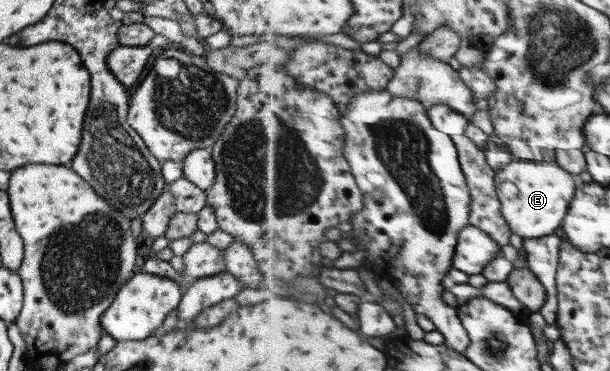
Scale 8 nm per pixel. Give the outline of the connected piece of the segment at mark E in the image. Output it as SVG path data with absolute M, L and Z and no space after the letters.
M514 160L495 176L498 198L503 204L503 213L514 234L527 238L538 238L556 233L569 212L576 194L576 180L556 161Z

